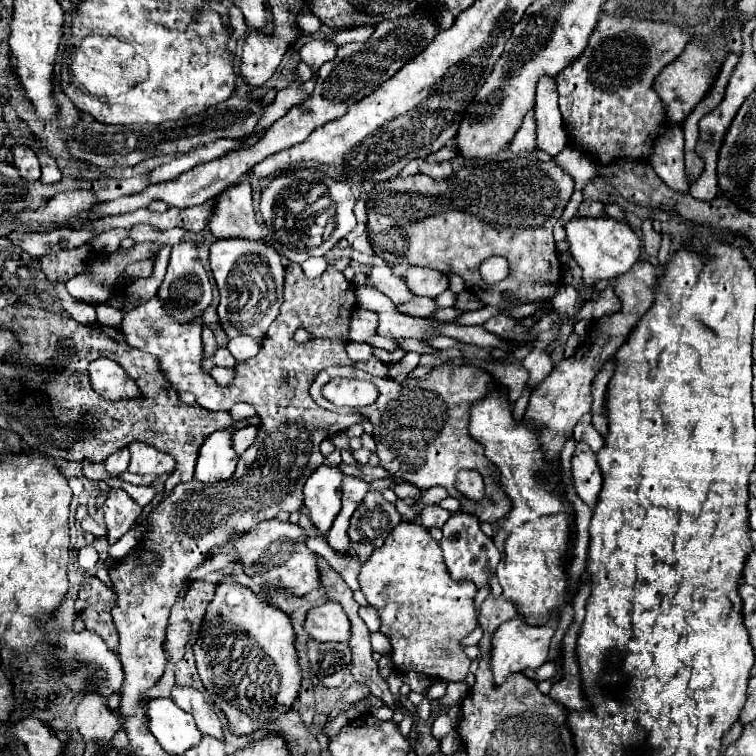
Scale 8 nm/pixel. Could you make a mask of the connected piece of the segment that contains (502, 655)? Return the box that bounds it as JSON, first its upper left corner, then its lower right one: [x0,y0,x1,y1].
[491,613,559,683]

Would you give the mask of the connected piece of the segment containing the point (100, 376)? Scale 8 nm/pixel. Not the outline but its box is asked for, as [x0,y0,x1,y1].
[89,359,139,399]

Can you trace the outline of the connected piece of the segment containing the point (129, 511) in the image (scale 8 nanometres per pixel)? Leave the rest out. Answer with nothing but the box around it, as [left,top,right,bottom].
[103,489,141,543]

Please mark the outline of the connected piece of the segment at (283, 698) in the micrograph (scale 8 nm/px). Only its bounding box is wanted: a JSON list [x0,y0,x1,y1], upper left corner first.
[193,575,301,735]

